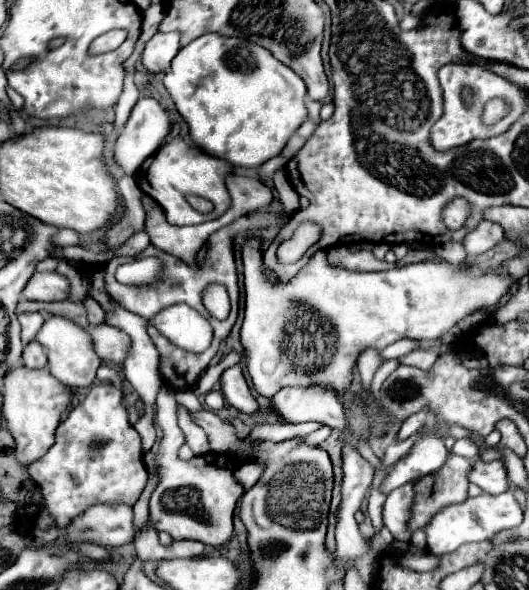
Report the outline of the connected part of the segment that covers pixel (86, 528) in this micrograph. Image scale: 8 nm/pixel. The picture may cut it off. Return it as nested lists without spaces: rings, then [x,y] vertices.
[[[95,505],[79,515],[67,529],[67,537],[79,543],[117,547],[131,543],[135,537],[131,507]]]

